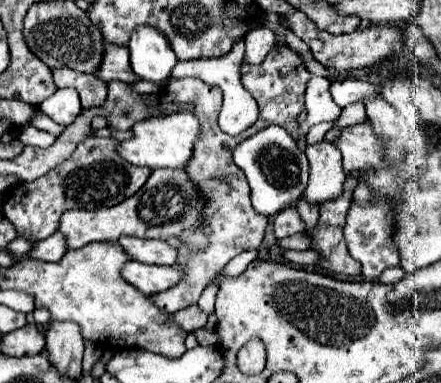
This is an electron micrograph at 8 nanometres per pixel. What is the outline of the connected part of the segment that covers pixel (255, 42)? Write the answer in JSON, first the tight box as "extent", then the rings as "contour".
{"extent":[245,27,275,65],"contour":[[[259,27],[247,33],[245,37],[245,61],[249,65],[257,65],[265,59],[265,55],[271,51],[275,43],[275,35],[267,27]]]}

